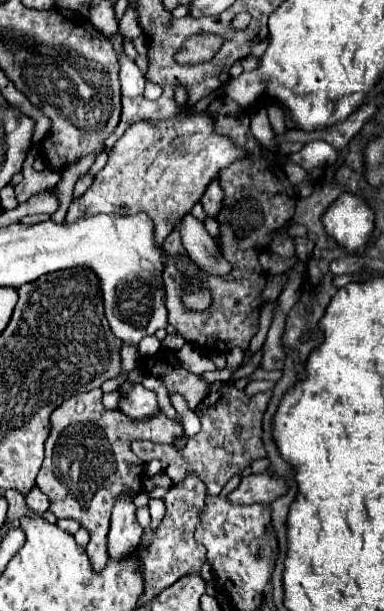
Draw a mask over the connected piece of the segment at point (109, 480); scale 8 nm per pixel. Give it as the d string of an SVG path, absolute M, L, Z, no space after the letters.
M101 389L73 395L51 415L51 431L45 441L45 461L37 475L37 487L49 495L51 511L57 519L77 519L81 527L91 533L91 541L85 549L95 571L101 571L109 559L107 531L115 497L129 489L135 495L141 491L143 461L131 451L131 443L137 439L167 443L181 435L181 423L171 421L163 413L147 421L133 421L121 411L105 409Z

